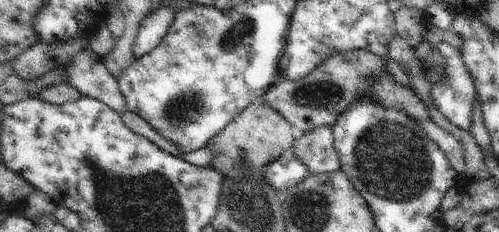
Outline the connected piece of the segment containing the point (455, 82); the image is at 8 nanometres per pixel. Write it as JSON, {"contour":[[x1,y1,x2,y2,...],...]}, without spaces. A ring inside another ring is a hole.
{"contour":[[439,43,437,47,444,59,444,75,442,82,432,86,430,97,434,99,434,105,442,117,460,129,470,131,473,106,478,101,472,76,462,61,460,48,448,43]]}

